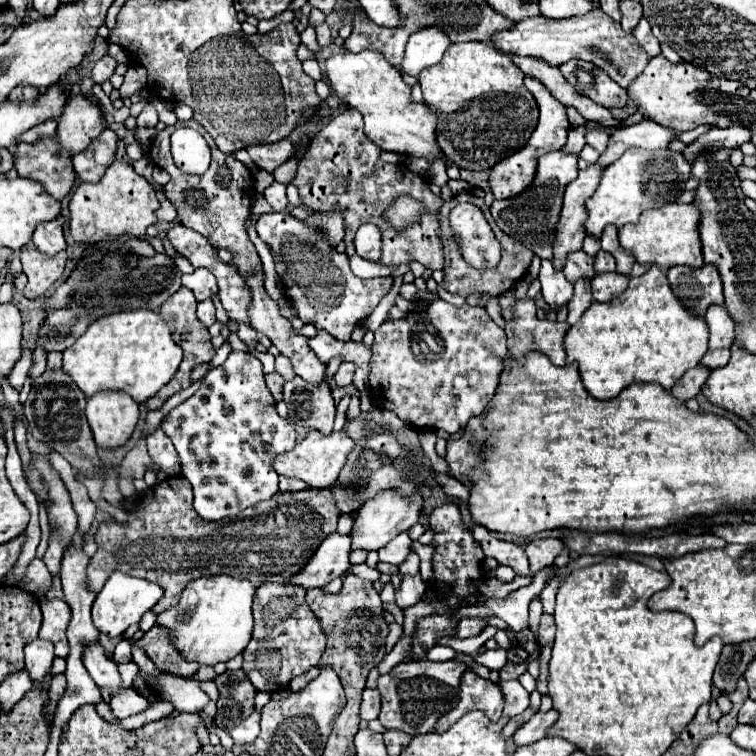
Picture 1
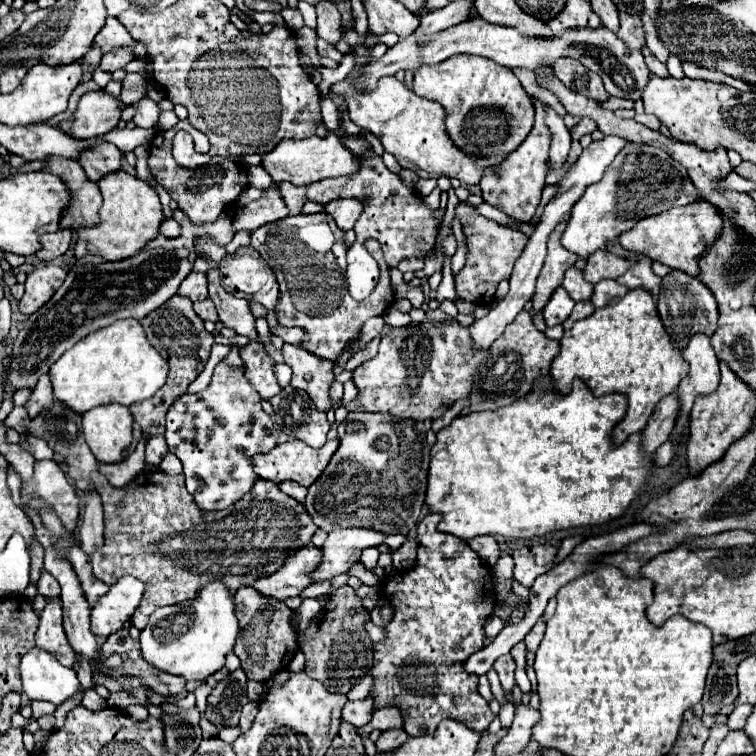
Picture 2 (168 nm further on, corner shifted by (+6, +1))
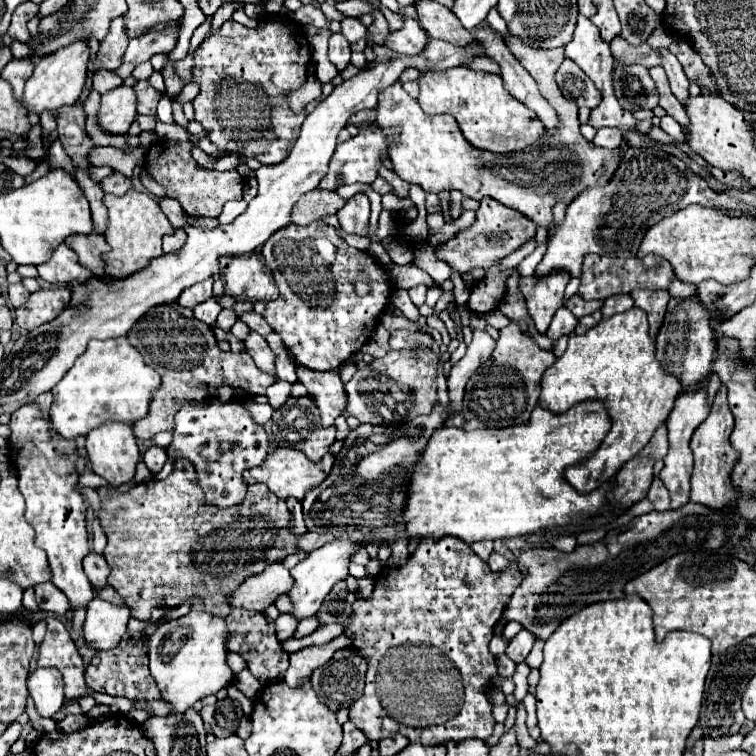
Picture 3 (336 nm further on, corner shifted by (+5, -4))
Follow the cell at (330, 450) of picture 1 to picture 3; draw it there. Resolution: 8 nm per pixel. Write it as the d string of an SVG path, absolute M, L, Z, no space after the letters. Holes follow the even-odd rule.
M278 447L274 453L270 453L268 461L246 471L246 483L266 483L268 489L282 499L286 497L302 499L304 493L308 493L308 489L314 489L316 485L320 485L320 481L324 481L324 477L328 477L332 465L334 465L332 453L326 453L326 457L314 463L314 461L308 461L308 457L304 457L304 453L300 453L298 449Z

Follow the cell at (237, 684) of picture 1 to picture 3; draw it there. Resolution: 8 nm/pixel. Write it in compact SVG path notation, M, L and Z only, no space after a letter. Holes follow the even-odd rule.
M226 697L214 705L204 705L200 709L200 715L204 719L206 733L212 733L216 737L228 737L236 733L244 713L236 699Z

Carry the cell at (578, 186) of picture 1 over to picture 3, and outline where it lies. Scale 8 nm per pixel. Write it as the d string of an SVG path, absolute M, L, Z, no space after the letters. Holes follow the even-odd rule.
M556 269L542 277L520 276L519 290L526 298L538 333L546 333L556 309L564 305L564 289L568 281L570 275L564 273L564 269Z

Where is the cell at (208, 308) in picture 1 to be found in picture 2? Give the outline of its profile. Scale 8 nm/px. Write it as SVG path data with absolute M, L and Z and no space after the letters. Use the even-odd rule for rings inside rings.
M207 298L207 300L203 300L203 302L195 302L193 308L195 308L195 312L197 312L197 316L199 316L201 320L213 320L213 322L219 320L219 318L217 318L217 312L215 312L215 304L213 304L211 298Z

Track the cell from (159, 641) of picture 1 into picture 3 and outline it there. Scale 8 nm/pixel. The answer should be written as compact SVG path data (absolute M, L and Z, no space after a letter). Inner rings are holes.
M124 637L116 649L98 651L90 665L86 667L86 685L90 685L98 693L108 693L114 697L128 699L160 699L160 689L148 671L148 647L146 639L140 637Z

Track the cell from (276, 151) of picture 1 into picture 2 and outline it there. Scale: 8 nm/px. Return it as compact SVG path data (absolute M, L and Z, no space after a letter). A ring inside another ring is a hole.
M331 132L327 138L311 136L305 140L283 142L273 152L265 154L261 164L273 176L273 182L291 182L295 186L307 186L325 178L339 178L359 170L357 156L353 152L347 152L347 148L341 144L335 132Z

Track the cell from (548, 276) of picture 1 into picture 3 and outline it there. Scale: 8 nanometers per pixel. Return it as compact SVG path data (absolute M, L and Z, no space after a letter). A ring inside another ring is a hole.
M560 307L546 331L548 339L558 339L562 335L568 335L574 331L574 327L578 325L578 319L572 315L572 311L568 311L566 307Z

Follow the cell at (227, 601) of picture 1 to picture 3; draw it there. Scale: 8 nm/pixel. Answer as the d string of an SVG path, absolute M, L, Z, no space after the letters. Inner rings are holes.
M190 611L184 617L170 619L168 623L160 625L156 633L148 639L150 673L158 683L162 699L174 705L172 711L184 713L202 697L216 695L222 687L232 683L234 673L226 663L228 655L226 641L228 641L226 621L202 611Z

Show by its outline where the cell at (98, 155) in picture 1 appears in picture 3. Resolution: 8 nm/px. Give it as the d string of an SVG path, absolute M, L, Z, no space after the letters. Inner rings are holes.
M112 171L108 177L104 177L104 179L100 181L100 187L102 187L106 193L124 195L124 193L132 187L132 183L130 183L130 179L128 179L128 177L120 175L118 171Z

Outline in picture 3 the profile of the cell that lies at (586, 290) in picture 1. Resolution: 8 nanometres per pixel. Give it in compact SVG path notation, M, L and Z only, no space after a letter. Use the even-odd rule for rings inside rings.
M596 311L596 313L592 313L592 315L586 315L586 317L582 317L580 321L578 321L578 327L574 329L574 333L576 335L582 335L582 333L586 333L588 329L592 329L598 321L602 319L602 315L600 315L600 311Z

